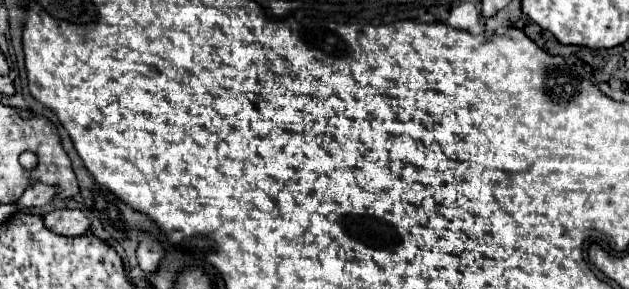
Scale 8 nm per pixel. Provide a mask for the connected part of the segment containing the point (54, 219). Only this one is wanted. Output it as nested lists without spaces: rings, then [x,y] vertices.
[[[53,210],[43,216],[45,226],[61,236],[83,236],[89,232],[89,218],[81,210]]]

